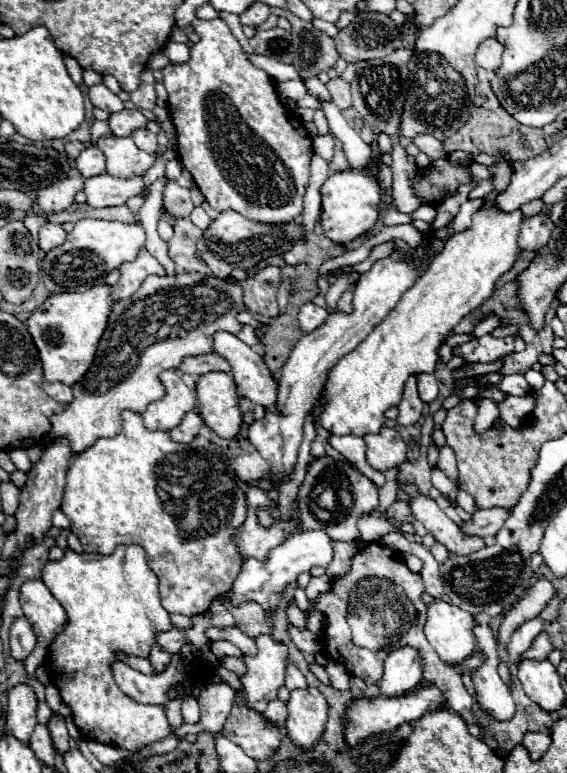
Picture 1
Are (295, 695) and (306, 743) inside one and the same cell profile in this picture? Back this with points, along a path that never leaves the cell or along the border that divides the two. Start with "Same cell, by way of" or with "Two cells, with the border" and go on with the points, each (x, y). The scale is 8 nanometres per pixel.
Same cell, by way of (307, 719)

